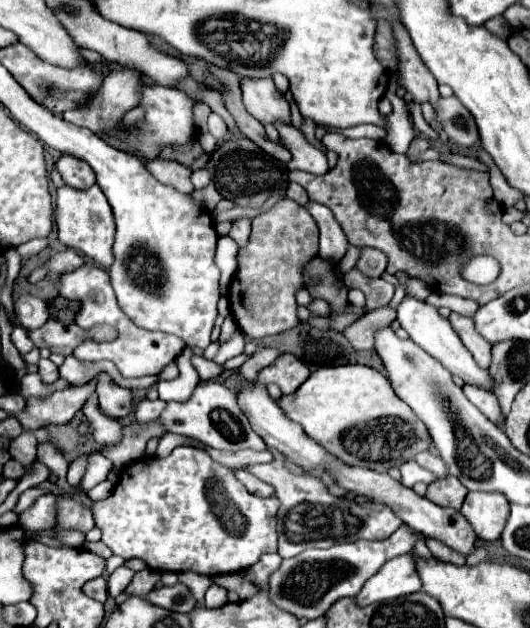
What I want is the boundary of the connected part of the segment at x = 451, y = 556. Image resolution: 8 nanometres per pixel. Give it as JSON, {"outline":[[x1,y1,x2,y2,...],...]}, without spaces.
{"outline":[[426,539,426,545,428,545,430,553,432,553,438,561,452,563,452,565,464,565,464,563,466,563,466,557,458,555,456,551,450,551,450,547,446,547,444,543,438,543,436,539]]}

